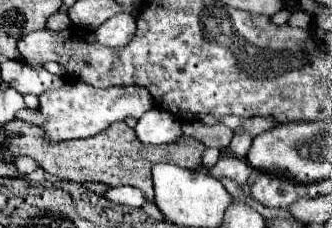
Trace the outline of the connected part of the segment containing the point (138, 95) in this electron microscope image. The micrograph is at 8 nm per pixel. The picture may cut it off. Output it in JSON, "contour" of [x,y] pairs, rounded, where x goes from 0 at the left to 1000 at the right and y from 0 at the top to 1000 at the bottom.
{"contour":[[[193,364],[175,390],[139,399],[120,425],[120,487],[145,513],[145,539],[133,548],[139,601],[157,618],[211,618],[211,610],[253,610],[277,601],[319,557],[331,557],[343,531],[380,522],[386,504],[422,513],[440,487],[464,469],[458,417],[434,382],[331,382],[331,390],[295,390],[265,364]]]}

